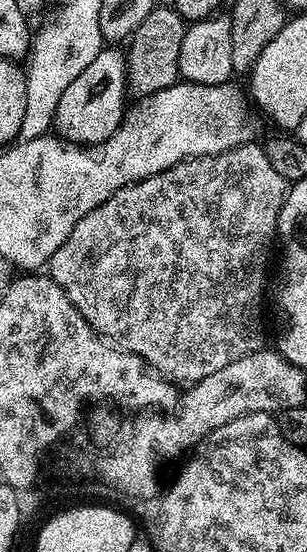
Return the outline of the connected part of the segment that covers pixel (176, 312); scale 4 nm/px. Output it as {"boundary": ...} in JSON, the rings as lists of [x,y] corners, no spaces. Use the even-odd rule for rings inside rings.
{"boundary":[[[243,144],[218,154],[217,182],[215,184],[211,182],[211,192],[207,190],[207,194],[203,194],[205,198],[199,198],[197,192],[193,192],[195,194],[193,200],[191,198],[183,200],[179,196],[169,196],[169,194],[165,198],[157,196],[157,194],[151,196],[149,194],[151,184],[148,184],[146,180],[140,180],[138,184],[128,184],[121,188],[114,196],[107,198],[107,202],[103,202],[98,208],[92,208],[73,227],[71,234],[59,246],[59,250],[55,250],[55,254],[47,265],[48,275],[65,291],[67,298],[76,306],[77,313],[93,327],[98,336],[122,352],[134,352],[154,369],[164,370],[166,373],[173,372],[174,381],[186,380],[189,386],[209,380],[228,364],[234,364],[239,358],[250,356],[252,352],[260,352],[266,347],[265,324],[261,321],[261,303],[265,300],[265,275],[269,272],[269,255],[273,252],[273,239],[277,236],[277,215],[280,214],[285,200],[287,204],[287,181],[267,160],[267,154],[264,153],[261,146]],[[207,202],[211,202],[217,208],[217,216],[215,216],[217,218],[217,224],[215,224],[217,244],[209,244],[209,240],[207,240],[207,230],[209,230]]]}

